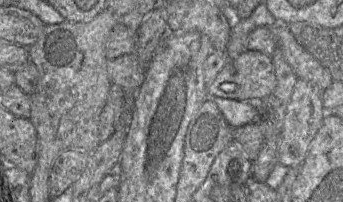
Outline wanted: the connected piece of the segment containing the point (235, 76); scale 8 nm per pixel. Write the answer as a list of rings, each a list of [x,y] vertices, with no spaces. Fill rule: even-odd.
[[[245,50],[227,61],[208,86],[208,95],[209,98],[258,102],[273,92],[276,83],[272,56],[260,51]]]

